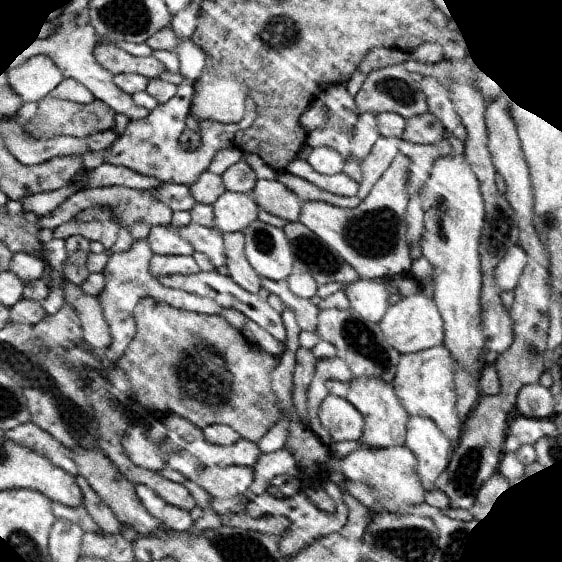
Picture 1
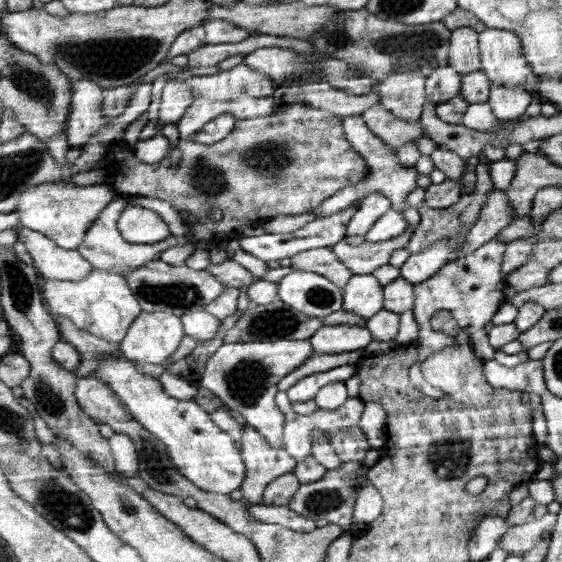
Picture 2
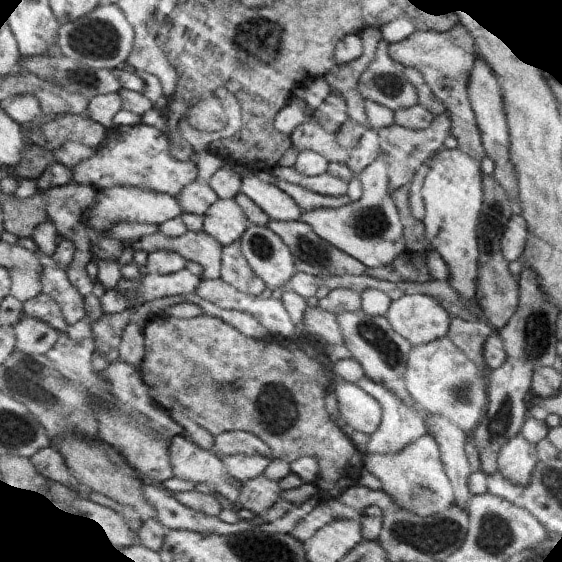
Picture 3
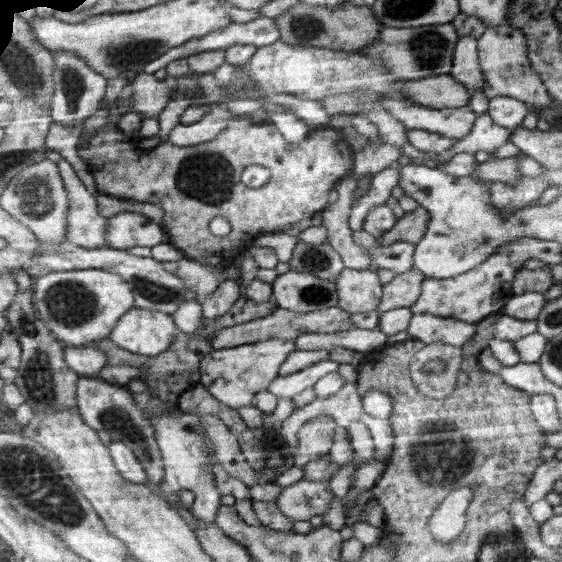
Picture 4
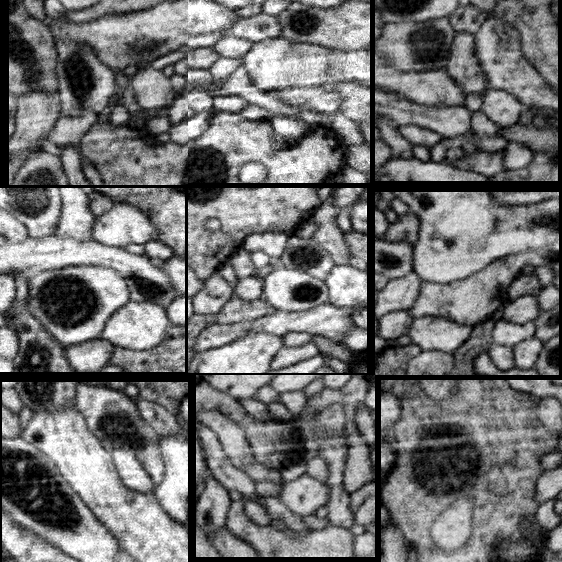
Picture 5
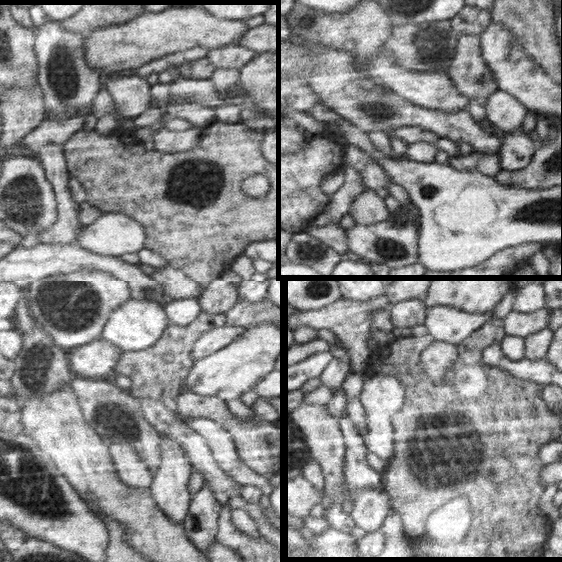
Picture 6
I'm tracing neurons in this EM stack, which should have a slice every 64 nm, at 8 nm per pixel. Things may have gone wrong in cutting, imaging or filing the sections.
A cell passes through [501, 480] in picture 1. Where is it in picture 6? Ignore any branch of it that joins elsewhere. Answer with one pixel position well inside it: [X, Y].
[2, 301]

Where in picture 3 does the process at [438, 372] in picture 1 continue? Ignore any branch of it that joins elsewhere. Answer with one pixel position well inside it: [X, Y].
[438, 375]

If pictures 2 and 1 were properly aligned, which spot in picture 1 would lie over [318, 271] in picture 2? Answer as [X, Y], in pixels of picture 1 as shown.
[247, 262]

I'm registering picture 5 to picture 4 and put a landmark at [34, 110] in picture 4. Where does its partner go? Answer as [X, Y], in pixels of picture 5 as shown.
[43, 107]

